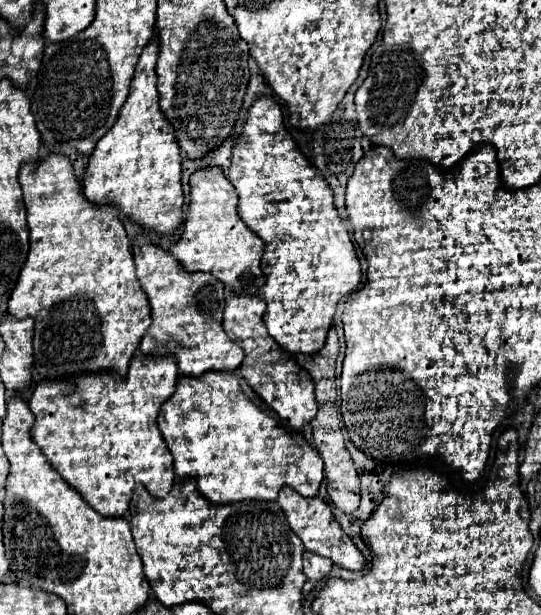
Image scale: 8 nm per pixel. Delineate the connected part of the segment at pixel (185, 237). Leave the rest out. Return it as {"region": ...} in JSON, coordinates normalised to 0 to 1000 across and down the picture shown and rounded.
{"region":[[[373,272],[351,285],[351,333],[336,372],[336,389],[314,402],[314,411],[348,441],[384,441],[407,454],[429,476],[477,480],[492,450],[481,437],[488,392],[473,385],[440,350],[440,314],[407,272]]]}

